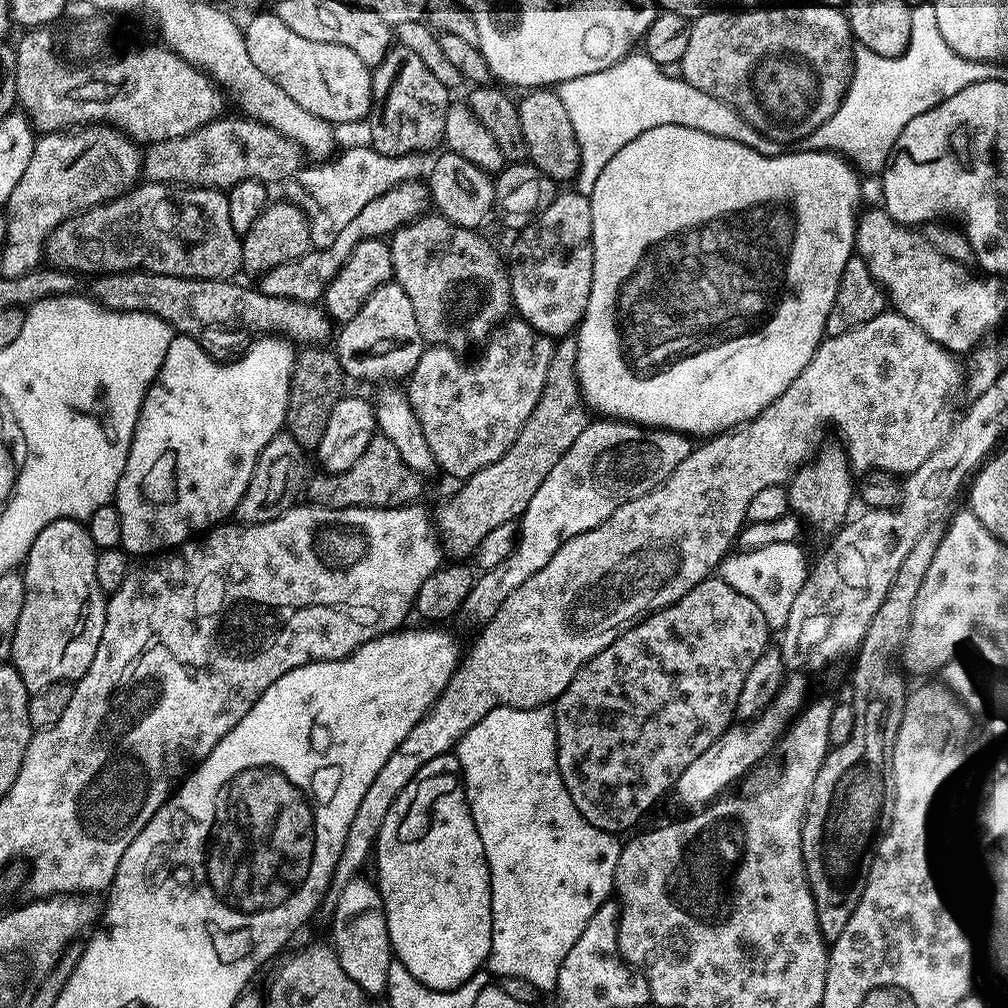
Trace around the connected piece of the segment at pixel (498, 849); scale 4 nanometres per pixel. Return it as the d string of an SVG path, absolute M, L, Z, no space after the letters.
M551 707L492 708L461 738L454 754L460 760L468 812L476 823L478 838L482 838L490 870L492 945L487 971L496 978L522 978L541 990L555 989L558 970L570 954L570 946L578 942L586 922L613 895L621 841L616 841L619 839L613 833L586 822L574 806L574 798L570 798L558 770L556 718Z

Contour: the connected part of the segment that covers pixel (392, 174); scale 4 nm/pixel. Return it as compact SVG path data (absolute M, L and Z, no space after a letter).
M370 146L348 148L338 159L326 162L320 172L324 177L316 176L312 185L296 184L292 188L291 199L301 205L308 217L308 226L312 229L312 243L317 248L330 246L334 238L369 204L374 202L386 190L398 186L403 180L420 178L426 172L426 160L423 155L387 156L378 154Z

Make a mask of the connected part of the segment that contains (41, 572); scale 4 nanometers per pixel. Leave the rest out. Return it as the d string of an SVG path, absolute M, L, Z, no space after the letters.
M78 520L50 522L34 538L28 555L24 557L22 575L26 586L26 598L22 602L22 614L18 617L18 630L14 630L14 646L10 663L22 678L29 694L44 690L51 684L63 684L81 680L94 662L98 642L102 642L102 630L106 626L106 593L98 586L94 575L97 554L96 543L90 538L87 527Z

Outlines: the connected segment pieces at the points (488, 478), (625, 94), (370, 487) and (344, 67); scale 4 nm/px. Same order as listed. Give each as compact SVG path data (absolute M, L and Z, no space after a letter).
M564 338L553 347L550 366L546 370L546 382L538 404L528 421L514 438L514 442L498 462L479 468L467 477L464 484L437 512L434 512L434 527L443 551L453 561L460 562L477 551L486 534L496 526L510 521L519 521L525 510L532 506L534 494L540 492L544 479L558 466L558 458L574 446L574 438L589 427L589 409L576 381L576 342Z
M647 54L636 55L626 55L597 72L563 80L558 85L560 101L562 106L566 106L566 114L570 114L580 147L580 170L574 181L575 191L591 197L594 182L598 182L598 174L602 174L606 162L610 162L626 142L654 126L692 126L694 130L702 130L718 138L742 142L742 146L750 146L768 156L776 155L777 145L750 126L750 122L746 122L746 118L742 118L742 114L738 114L725 100L690 86L684 79L668 78L662 74L660 65Z
M379 434L372 437L366 454L354 466L345 472L319 475L307 481L306 492L316 499L313 501L317 505L326 508L402 508L421 499L422 478L402 462L402 454L398 454L394 442Z
M257 11L253 15L257 16L249 22L248 28L246 24L243 29L246 50L250 50L250 62L254 62L254 66L258 66L266 78L282 86L282 90L286 90L286 94L290 94L290 98L302 106L302 110L310 110L310 114L327 120L333 126L363 121L372 110L372 74L369 65L364 64L362 58L354 54L354 50L346 50L346 46L312 42L310 38L302 38L302 34L294 34L294 30L290 30L290 26L286 26L286 22L282 22L275 11L264 11Z

